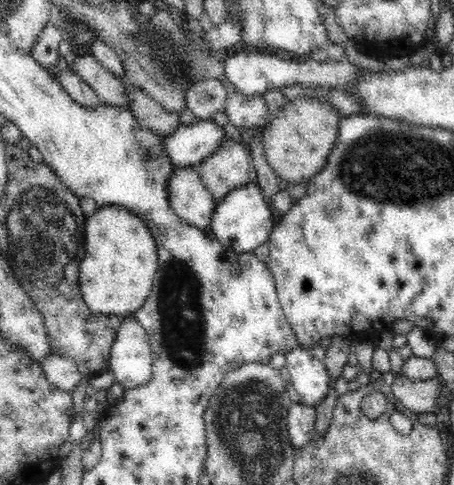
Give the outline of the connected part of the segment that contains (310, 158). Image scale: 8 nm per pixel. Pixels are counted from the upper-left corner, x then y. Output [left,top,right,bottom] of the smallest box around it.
[262,95,342,185]

